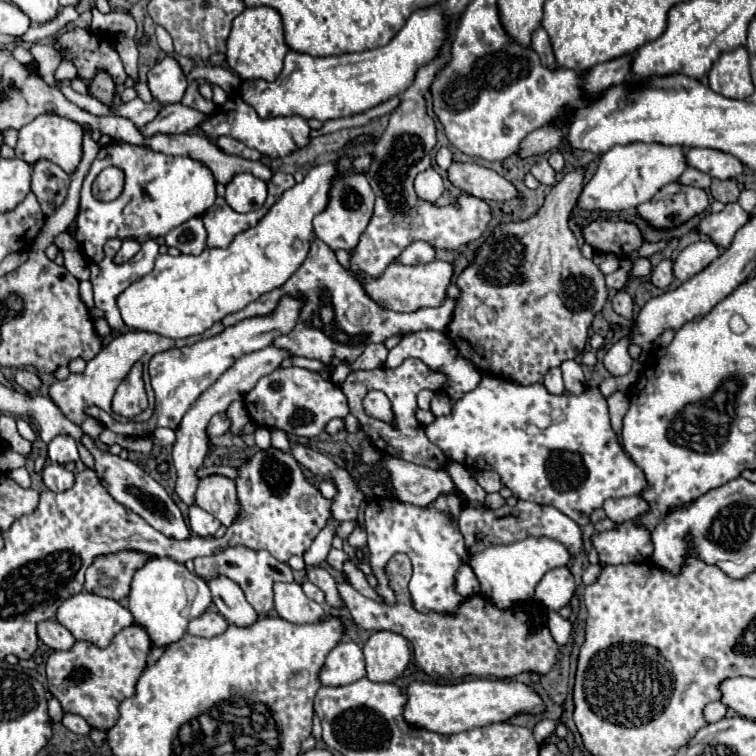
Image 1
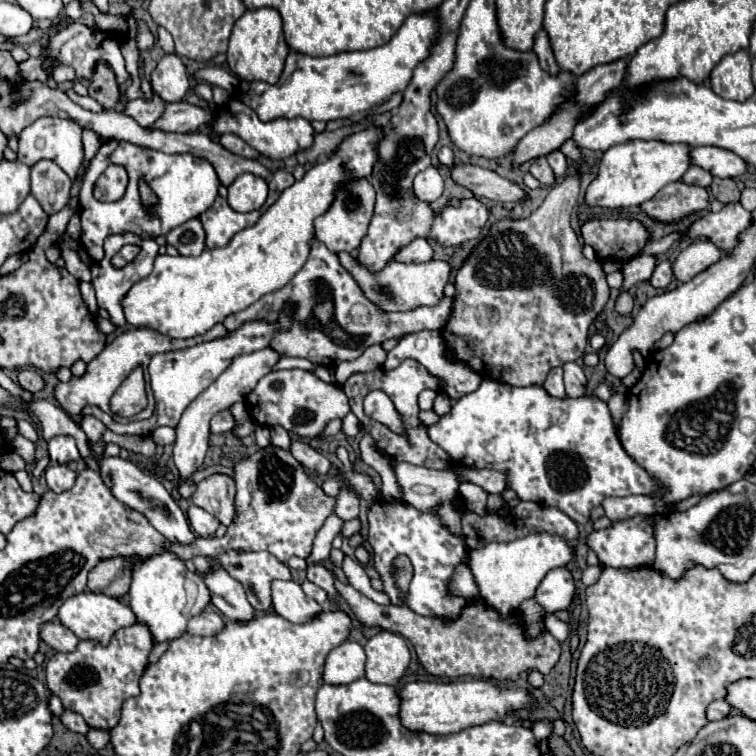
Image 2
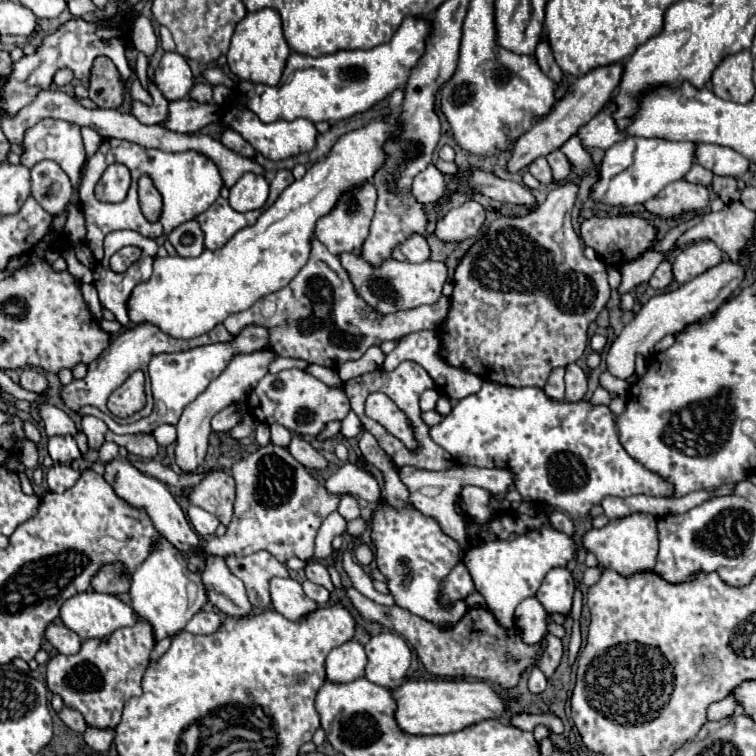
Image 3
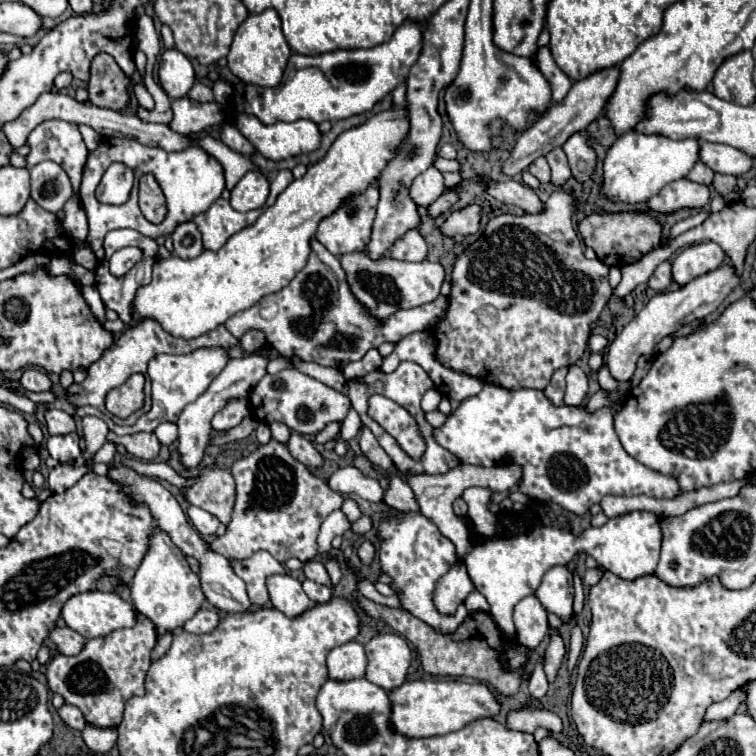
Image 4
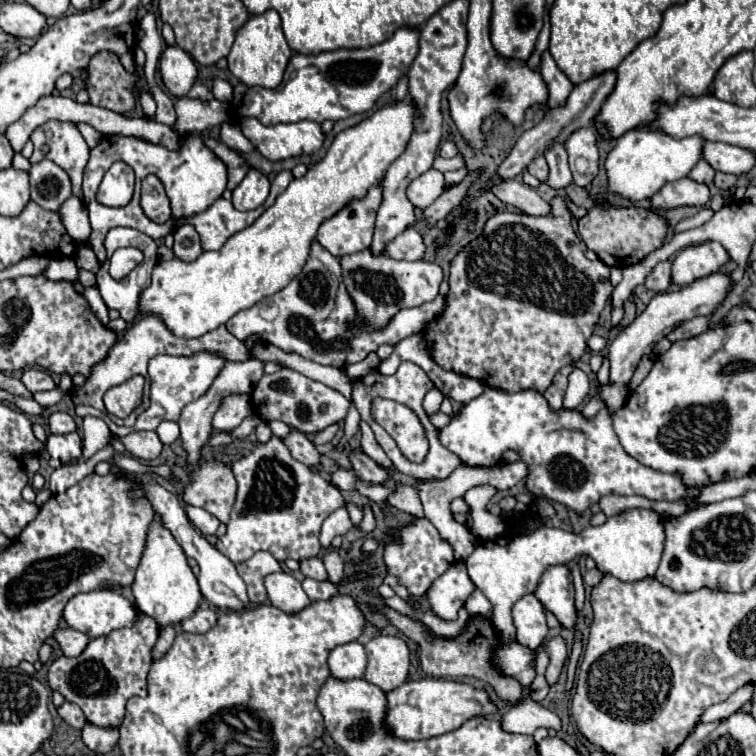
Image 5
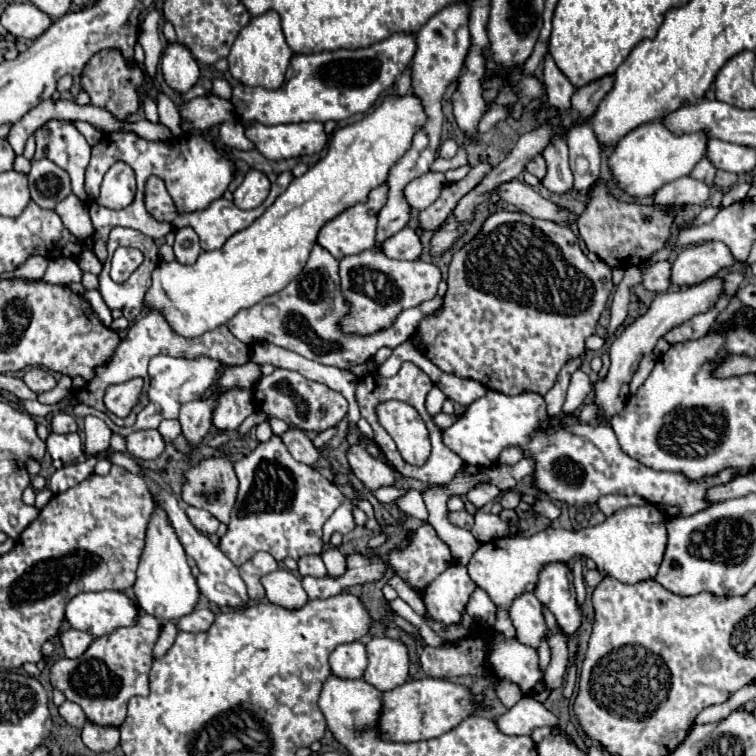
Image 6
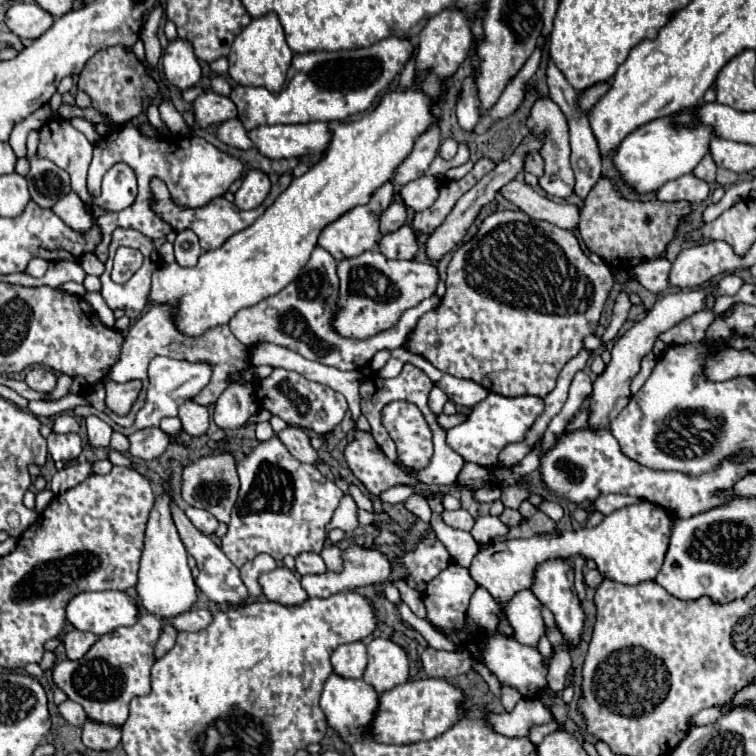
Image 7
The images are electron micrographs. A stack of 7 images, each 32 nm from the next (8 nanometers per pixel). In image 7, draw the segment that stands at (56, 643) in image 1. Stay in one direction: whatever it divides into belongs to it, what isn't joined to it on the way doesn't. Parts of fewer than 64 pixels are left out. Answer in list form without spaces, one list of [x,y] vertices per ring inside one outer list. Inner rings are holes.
[[[70,630],[62,642],[66,646],[66,656],[70,660],[80,660],[96,642],[98,638],[92,632],[82,632],[82,630]]]

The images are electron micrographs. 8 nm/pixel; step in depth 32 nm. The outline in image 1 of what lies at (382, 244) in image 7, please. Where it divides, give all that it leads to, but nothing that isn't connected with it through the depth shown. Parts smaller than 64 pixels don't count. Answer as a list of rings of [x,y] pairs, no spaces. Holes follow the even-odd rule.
[[[422,240],[412,242],[398,256],[398,262],[402,262],[402,264],[426,264],[426,262],[432,262],[432,260],[434,260],[434,248],[426,242],[422,242]]]

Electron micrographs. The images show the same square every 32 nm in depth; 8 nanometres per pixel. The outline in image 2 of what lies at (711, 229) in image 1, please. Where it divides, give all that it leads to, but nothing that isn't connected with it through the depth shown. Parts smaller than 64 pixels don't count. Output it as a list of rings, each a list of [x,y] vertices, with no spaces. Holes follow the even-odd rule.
[[[732,202],[726,204],[720,212],[716,214],[708,212],[700,220],[696,220],[682,238],[688,240],[708,238],[720,250],[730,254],[738,246],[738,236],[746,232],[750,224],[752,224],[752,214],[740,202]]]

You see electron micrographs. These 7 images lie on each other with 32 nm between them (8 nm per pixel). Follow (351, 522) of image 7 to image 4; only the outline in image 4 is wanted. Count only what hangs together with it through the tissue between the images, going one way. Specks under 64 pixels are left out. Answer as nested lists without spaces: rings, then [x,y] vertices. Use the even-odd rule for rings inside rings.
[[[334,510],[324,522],[322,522],[322,528],[320,528],[320,536],[318,536],[318,548],[320,548],[320,554],[328,554],[332,550],[330,542],[334,536],[342,536],[344,532],[350,530],[350,520],[344,516],[342,510]]]

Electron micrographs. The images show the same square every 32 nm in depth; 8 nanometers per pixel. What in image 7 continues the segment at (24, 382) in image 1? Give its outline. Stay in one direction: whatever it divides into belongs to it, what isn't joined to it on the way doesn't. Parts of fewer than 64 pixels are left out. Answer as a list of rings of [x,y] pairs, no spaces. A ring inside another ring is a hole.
[[[32,368],[26,374],[26,384],[32,390],[40,390],[40,392],[52,392],[56,386],[56,376],[52,370],[48,368]]]

